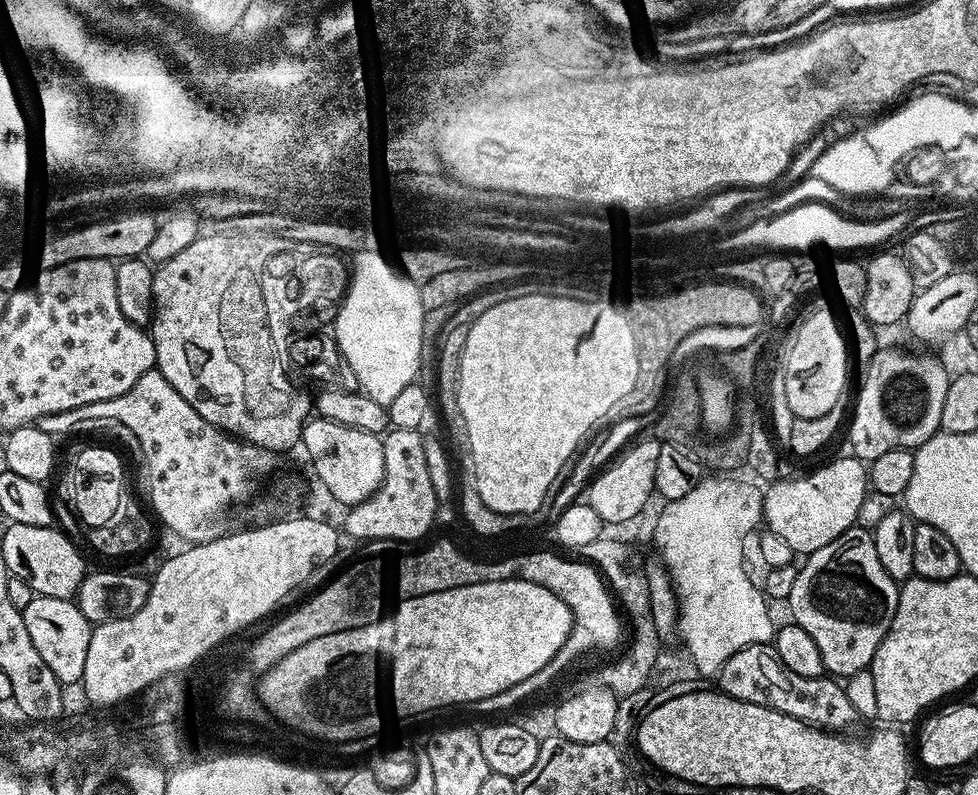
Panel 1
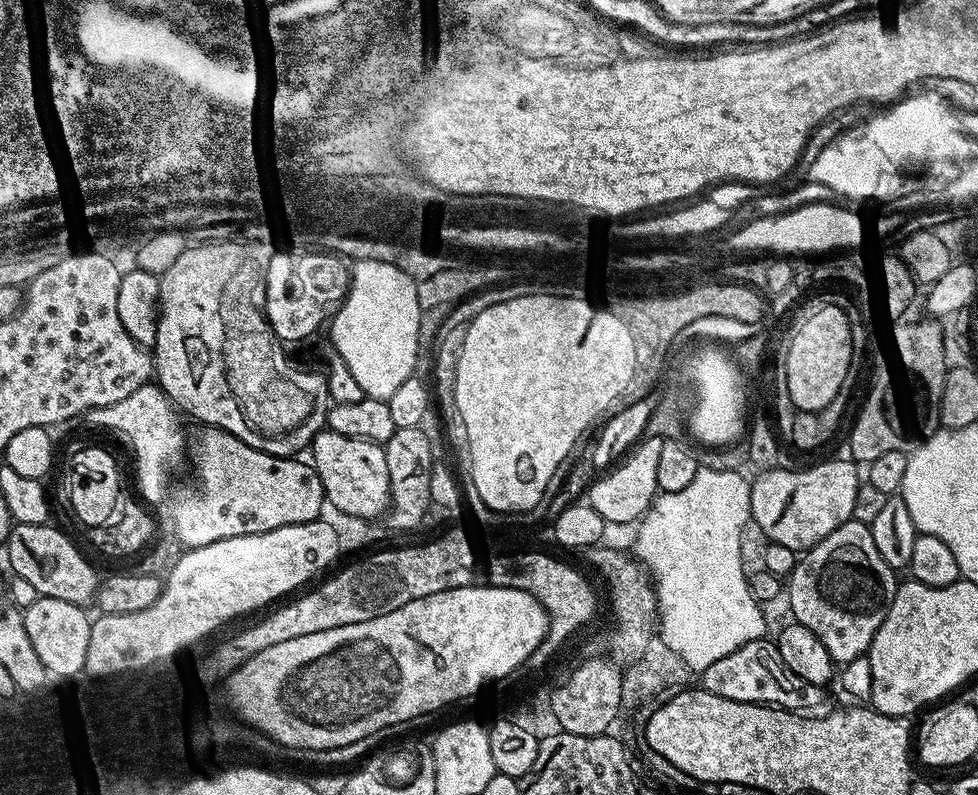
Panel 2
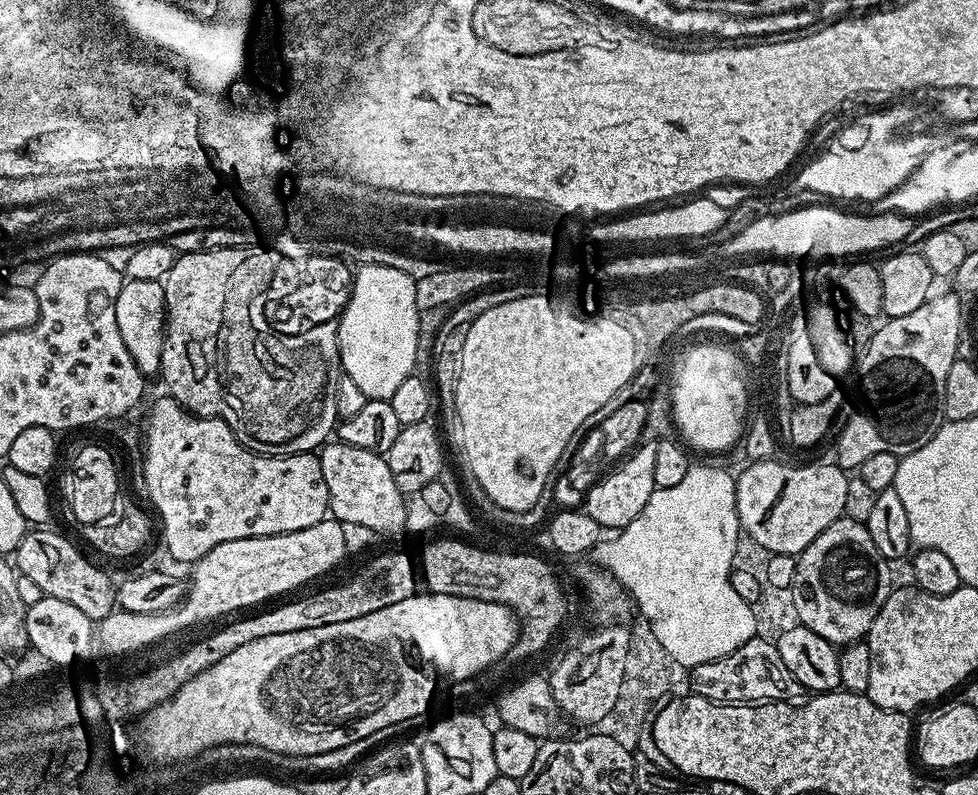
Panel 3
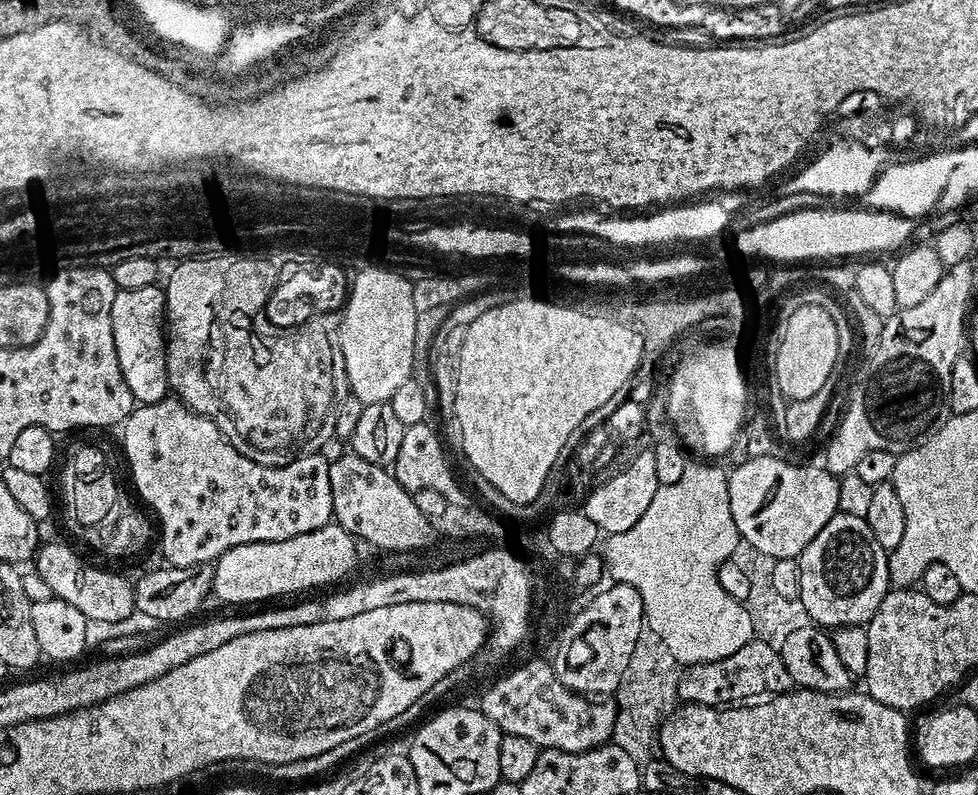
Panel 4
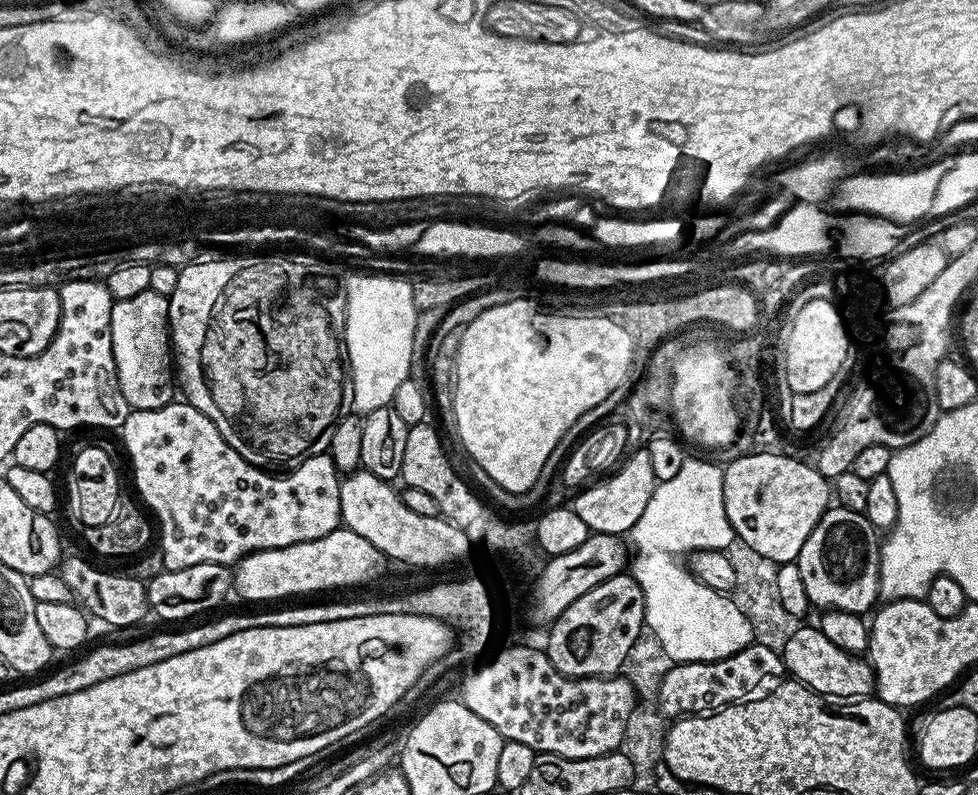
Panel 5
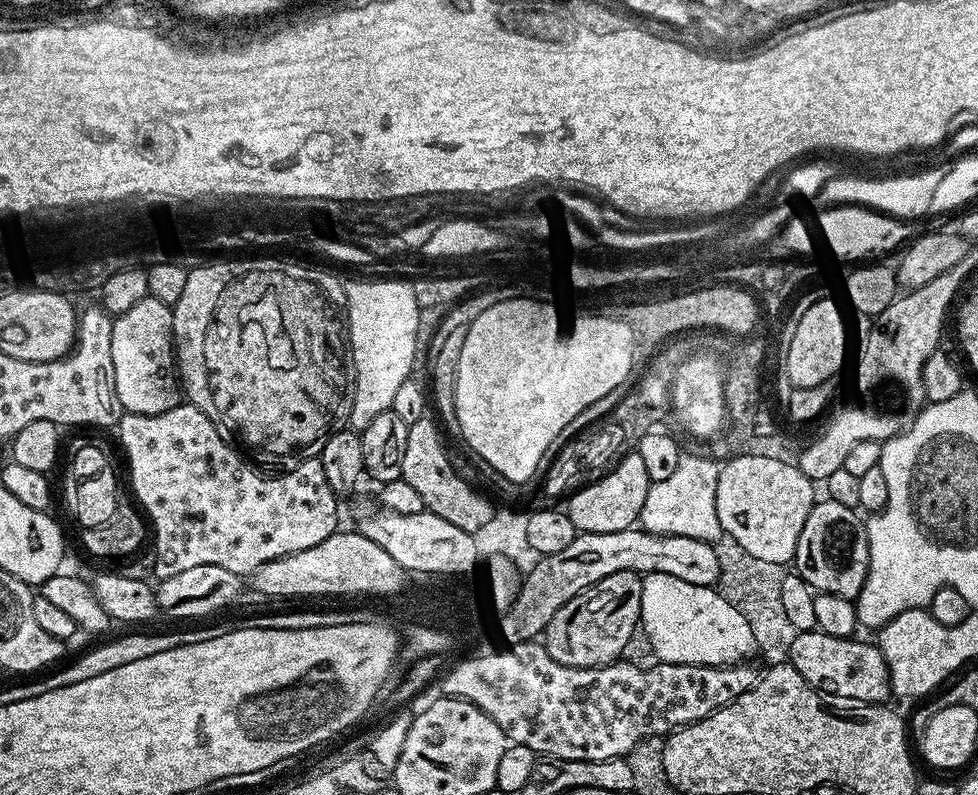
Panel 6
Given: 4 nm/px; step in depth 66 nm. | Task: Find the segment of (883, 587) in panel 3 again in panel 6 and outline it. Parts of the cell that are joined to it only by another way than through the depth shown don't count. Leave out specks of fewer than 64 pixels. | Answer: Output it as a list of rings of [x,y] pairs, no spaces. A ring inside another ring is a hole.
[[[829,498],[817,499],[810,514],[806,518],[806,526],[802,526],[802,534],[798,534],[798,546],[794,557],[795,575],[800,576],[816,592],[838,594],[842,598],[855,601],[862,586],[866,582],[868,563],[870,562],[870,546],[868,545],[868,529],[865,521],[860,520],[861,513],[855,508],[847,508],[841,502]]]

